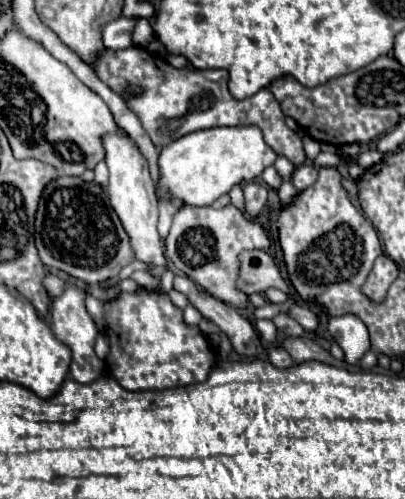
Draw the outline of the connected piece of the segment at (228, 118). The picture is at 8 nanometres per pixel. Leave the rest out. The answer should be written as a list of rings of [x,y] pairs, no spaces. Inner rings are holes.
[[[129,46],[125,50],[101,50],[101,54],[91,62],[95,74],[113,90],[117,92],[121,98],[125,98],[127,106],[131,112],[135,112],[141,118],[141,124],[145,128],[145,132],[149,134],[149,138],[153,140],[153,144],[157,148],[163,148],[175,140],[179,140],[181,136],[195,132],[195,130],[203,130],[203,128],[215,128],[215,126],[247,126],[247,124],[255,124],[263,130],[265,142],[277,152],[287,156],[295,166],[301,166],[305,162],[305,152],[303,152],[303,144],[301,138],[285,126],[285,114],[279,110],[279,102],[275,100],[275,96],[271,94],[269,88],[259,90],[257,94],[253,94],[251,98],[245,100],[237,100],[231,96],[229,88],[227,88],[227,78],[223,78],[223,70],[193,70],[193,68],[183,68],[183,70],[175,70],[173,66],[165,64],[159,56],[149,54],[145,48],[137,48],[137,46]],[[135,86],[141,88],[141,94],[129,94],[127,90]]]

